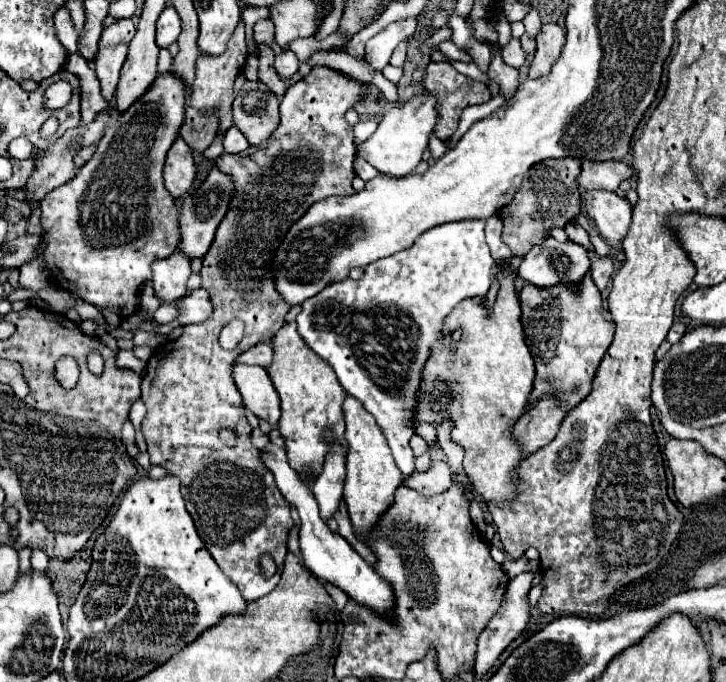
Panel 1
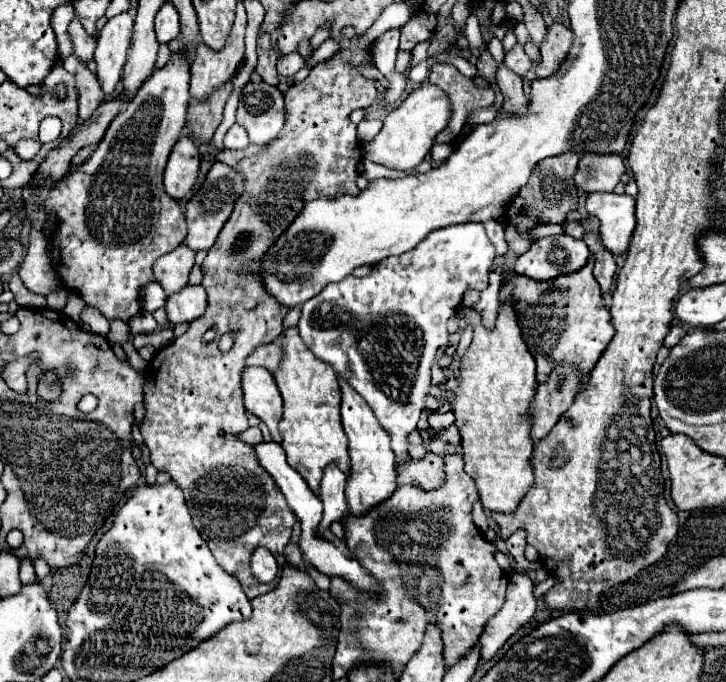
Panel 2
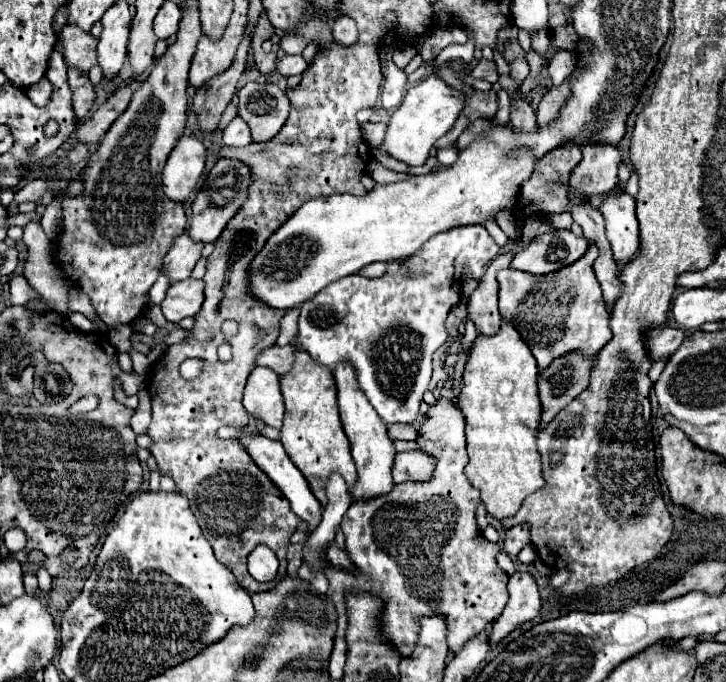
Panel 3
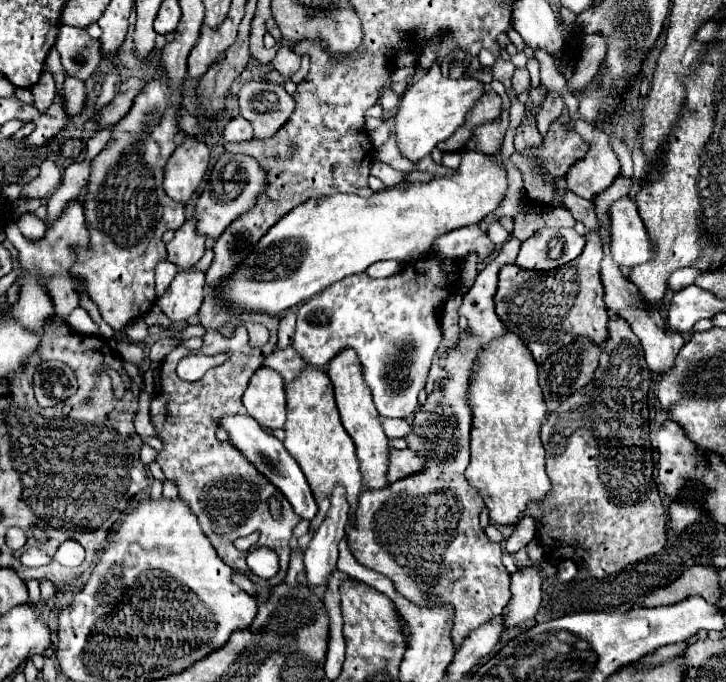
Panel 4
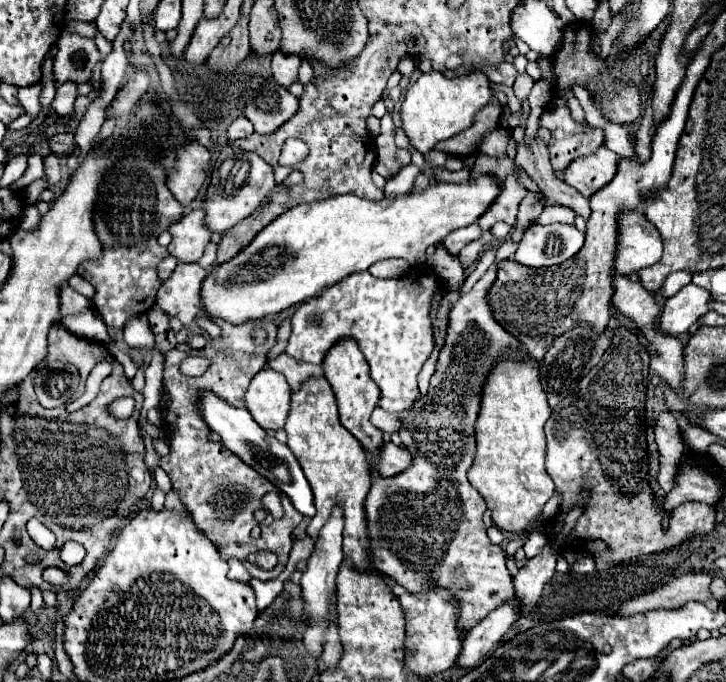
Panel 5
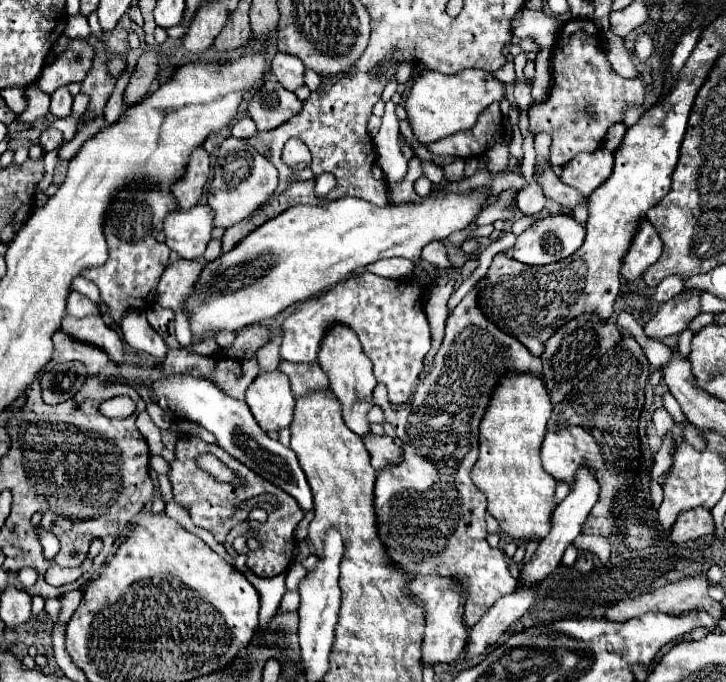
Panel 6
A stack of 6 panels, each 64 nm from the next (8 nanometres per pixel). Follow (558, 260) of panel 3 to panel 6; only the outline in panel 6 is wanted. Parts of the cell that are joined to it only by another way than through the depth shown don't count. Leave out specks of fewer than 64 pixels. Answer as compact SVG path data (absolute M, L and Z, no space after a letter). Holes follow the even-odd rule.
M564 214L562 216L546 216L518 236L516 246L512 248L512 258L522 264L528 264L528 266L554 264L554 262L564 260L570 254L574 254L582 246L584 236L586 236L584 226L580 226L572 216L564 216Z

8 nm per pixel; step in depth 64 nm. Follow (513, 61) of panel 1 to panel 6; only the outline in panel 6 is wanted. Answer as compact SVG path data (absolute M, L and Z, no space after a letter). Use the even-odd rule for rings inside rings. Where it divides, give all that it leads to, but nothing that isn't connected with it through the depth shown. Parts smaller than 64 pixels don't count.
M516 80L516 84L514 84L514 98L516 98L516 104L520 106L520 110L530 108L530 104L532 104L530 88L532 86L528 80Z

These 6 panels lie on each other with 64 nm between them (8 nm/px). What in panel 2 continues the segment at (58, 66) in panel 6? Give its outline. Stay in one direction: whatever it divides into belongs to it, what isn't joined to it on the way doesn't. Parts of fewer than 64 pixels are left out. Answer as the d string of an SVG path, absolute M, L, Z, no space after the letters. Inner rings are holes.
M74 16L74 20L70 22L68 32L70 32L70 38L72 38L72 42L74 42L74 54L80 56L84 62L92 60L94 48L96 48L96 38L92 38L92 36L86 34L86 30L82 28L82 24L80 24L80 20L78 20L76 16Z

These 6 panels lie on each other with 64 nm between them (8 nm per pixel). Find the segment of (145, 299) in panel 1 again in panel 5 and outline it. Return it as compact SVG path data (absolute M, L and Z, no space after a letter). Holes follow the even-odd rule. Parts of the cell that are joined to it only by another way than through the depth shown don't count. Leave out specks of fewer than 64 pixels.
M168 256L162 264L158 264L158 278L160 278L160 282L166 282L170 278L170 274L176 268L176 264L178 264L178 260L172 258L172 256Z

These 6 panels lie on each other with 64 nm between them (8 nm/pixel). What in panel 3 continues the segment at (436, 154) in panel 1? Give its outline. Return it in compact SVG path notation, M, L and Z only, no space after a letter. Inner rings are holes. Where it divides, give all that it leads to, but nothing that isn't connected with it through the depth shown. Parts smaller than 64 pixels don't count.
M455 146L441 148L437 150L436 158L439 165L448 167L452 165L458 157L458 149Z

